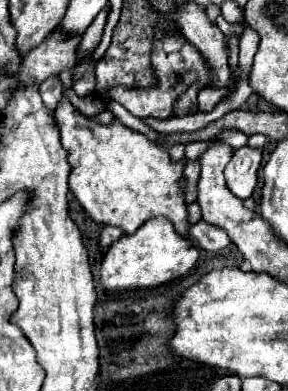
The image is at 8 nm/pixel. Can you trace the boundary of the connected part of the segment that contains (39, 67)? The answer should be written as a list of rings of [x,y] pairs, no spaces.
[[[58,31],[48,35],[38,47],[24,55],[20,83],[42,83],[44,79],[70,69],[76,63],[76,47],[82,37],[68,39]]]

